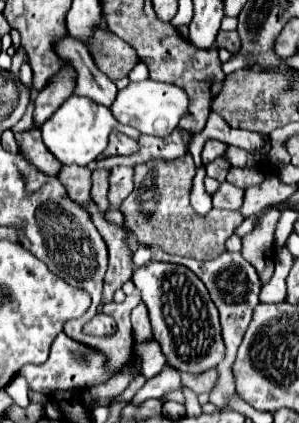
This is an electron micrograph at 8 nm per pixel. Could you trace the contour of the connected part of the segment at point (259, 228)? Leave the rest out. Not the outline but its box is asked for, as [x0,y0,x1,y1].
[243,210,279,284]

